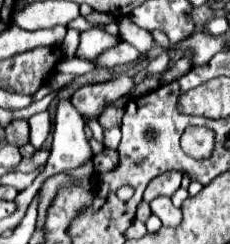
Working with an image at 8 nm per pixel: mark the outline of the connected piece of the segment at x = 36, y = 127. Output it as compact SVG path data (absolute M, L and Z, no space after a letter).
M47 111L33 115L29 119L29 127L31 127L31 139L29 139L31 145L35 149L41 149L45 139L47 139L47 135L49 135L49 131L51 131L51 115Z

